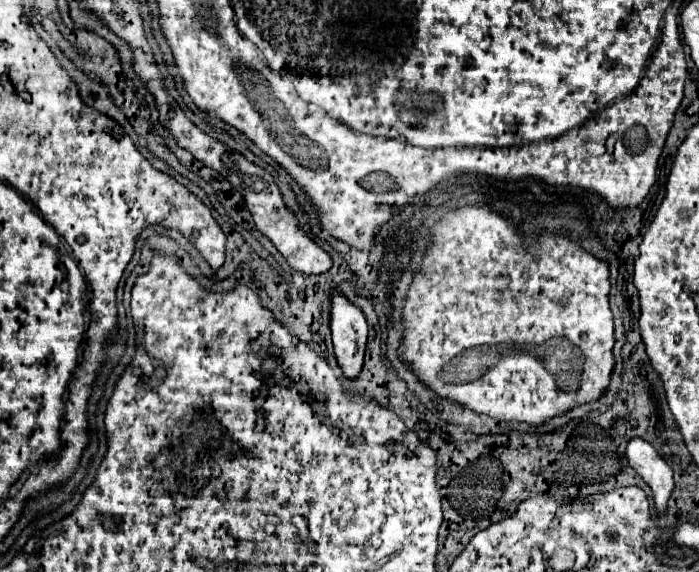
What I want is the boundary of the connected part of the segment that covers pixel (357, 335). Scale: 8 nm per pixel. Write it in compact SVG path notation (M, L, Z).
M338 288L330 292L330 326L338 364L348 378L356 378L364 362L368 324L364 312L354 306Z

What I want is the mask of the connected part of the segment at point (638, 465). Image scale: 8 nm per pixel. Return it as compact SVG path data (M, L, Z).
M638 436L628 440L626 460L642 476L642 480L652 488L656 510L664 512L666 502L674 488L672 468L664 462L664 458L654 450L654 446L650 442L646 442Z

